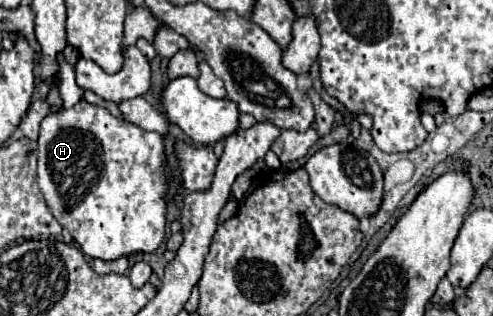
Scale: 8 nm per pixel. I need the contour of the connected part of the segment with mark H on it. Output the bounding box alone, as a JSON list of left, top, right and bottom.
[38,99,170,261]

